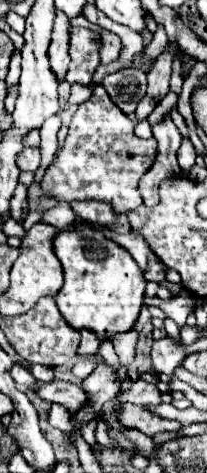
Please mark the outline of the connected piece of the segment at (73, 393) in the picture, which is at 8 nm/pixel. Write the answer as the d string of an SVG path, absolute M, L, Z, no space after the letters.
M53 380L49 384L39 382L37 394L47 402L57 402L57 404L65 406L71 416L75 416L79 410L83 410L89 404L85 390L79 384L71 384L71 382L63 382L63 380Z

